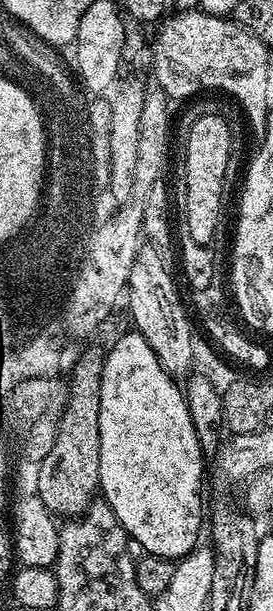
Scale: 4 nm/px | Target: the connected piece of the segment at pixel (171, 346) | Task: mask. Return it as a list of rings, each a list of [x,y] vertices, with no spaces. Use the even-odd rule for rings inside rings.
[[[151,247],[143,250],[139,259],[133,261],[126,288],[128,311],[132,314],[135,330],[144,335],[156,351],[164,368],[173,377],[184,377],[193,370],[192,323],[180,304],[180,291],[164,264],[164,255]]]

